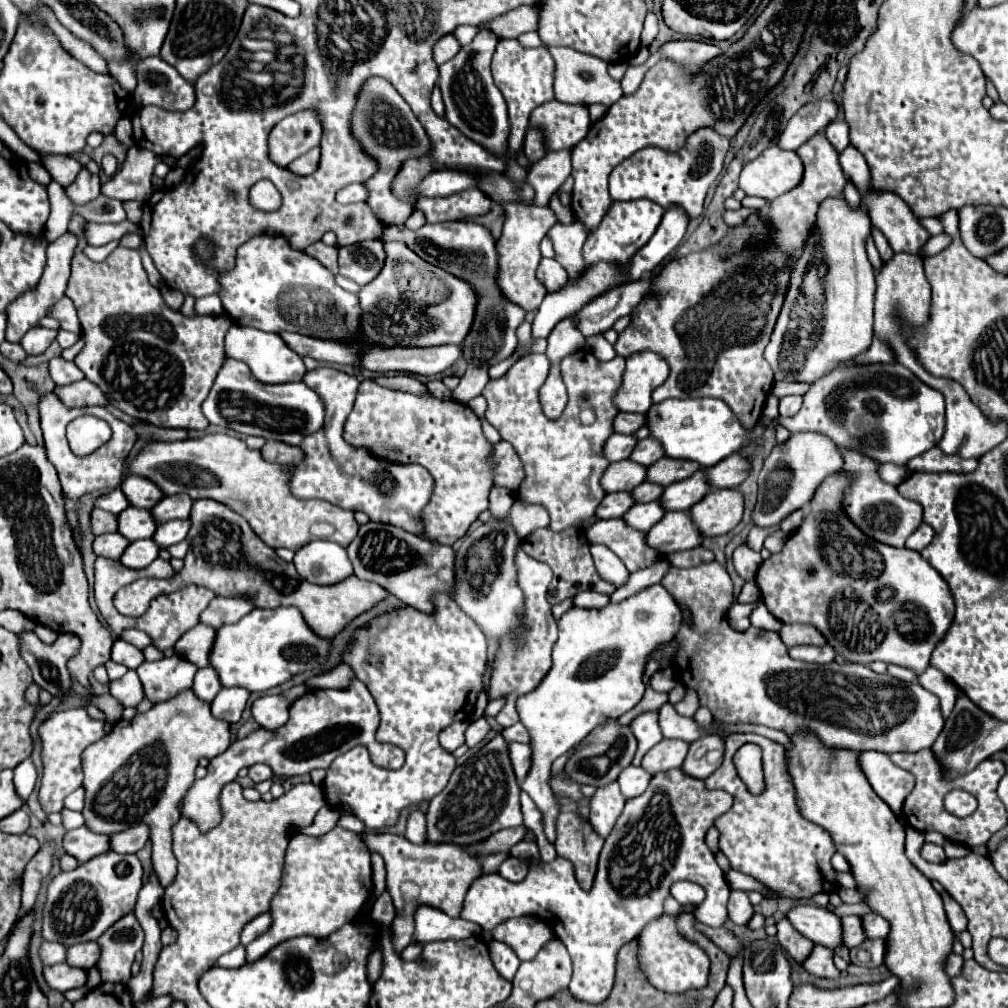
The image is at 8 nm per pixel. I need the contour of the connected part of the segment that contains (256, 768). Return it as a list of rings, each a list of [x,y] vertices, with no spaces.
[[[253,764],[253,766],[249,768],[249,778],[251,778],[253,782],[263,782],[263,780],[269,780],[271,776],[273,776],[273,772],[271,772],[271,768],[265,766],[265,764]]]

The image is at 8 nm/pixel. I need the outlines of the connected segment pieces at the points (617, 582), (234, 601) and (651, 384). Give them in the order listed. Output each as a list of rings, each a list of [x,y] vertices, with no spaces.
[[[591,546],[591,554],[595,560],[595,568],[599,570],[599,576],[613,584],[615,588],[621,588],[629,580],[629,570],[623,566],[623,562],[605,546]]]
[[[215,596],[207,610],[203,610],[201,614],[201,624],[207,624],[211,628],[219,628],[225,624],[235,624],[239,622],[251,608],[251,604],[247,602],[247,598],[223,598],[223,596]]]
[[[635,352],[627,358],[623,382],[615,392],[615,408],[621,412],[647,412],[651,392],[665,382],[669,372],[667,362],[653,352]]]

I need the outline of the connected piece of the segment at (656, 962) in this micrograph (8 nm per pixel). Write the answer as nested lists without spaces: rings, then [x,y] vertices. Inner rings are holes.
[[[671,914],[657,918],[655,922],[647,924],[645,930],[641,930],[639,962],[641,962],[649,982],[665,992],[685,992],[685,990],[693,990],[693,988],[703,988],[707,984],[709,958],[697,944],[683,940],[683,936],[675,928],[675,916],[671,916]]]

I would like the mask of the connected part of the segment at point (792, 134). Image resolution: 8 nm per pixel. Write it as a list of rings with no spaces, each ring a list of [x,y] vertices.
[[[815,100],[805,104],[785,126],[777,146],[783,150],[797,150],[813,134],[823,130],[839,114],[839,106],[833,100]]]

